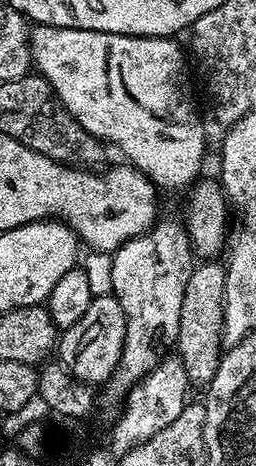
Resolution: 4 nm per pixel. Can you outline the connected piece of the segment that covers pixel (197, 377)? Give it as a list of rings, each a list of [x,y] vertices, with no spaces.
[[[208,258],[197,263],[190,274],[190,282],[186,282],[186,294],[182,294],[182,318],[178,322],[178,338],[174,348],[180,357],[182,366],[186,370],[189,381],[193,385],[206,386],[214,378],[220,365],[222,355],[222,333],[224,331],[224,283],[225,265],[215,259]]]

